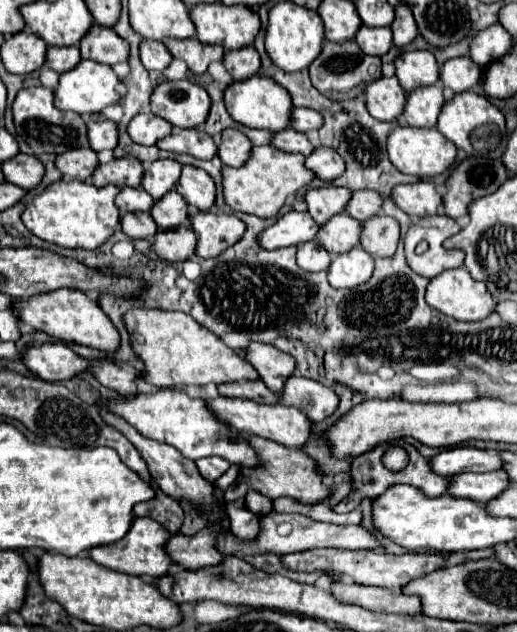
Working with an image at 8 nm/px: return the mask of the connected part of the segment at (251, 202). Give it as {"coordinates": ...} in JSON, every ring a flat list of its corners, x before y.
{"coordinates":[[253,146,249,160,239,166,223,166,223,198,225,204,235,212,247,212,259,218,275,218,285,200,297,192,297,188,307,186,315,176,305,168,303,154,281,152,275,146]]}

